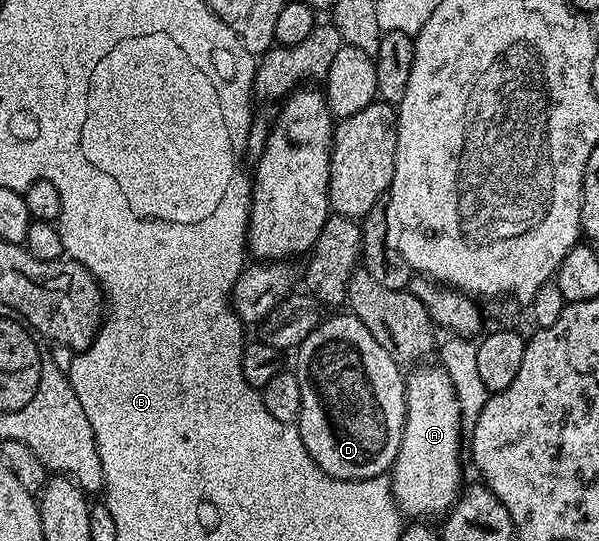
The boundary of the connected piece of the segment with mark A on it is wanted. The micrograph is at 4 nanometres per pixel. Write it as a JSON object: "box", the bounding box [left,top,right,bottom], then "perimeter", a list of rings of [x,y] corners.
{"box":[391,364,463,520],"perimeter":[[[421,364],[416,367],[417,370],[412,375],[411,373],[405,380],[405,427],[403,428],[403,436],[399,444],[399,452],[395,456],[391,467],[391,485],[393,488],[393,499],[397,502],[397,509],[402,515],[409,520],[433,520],[436,514],[445,516],[449,513],[450,508],[457,502],[457,496],[463,489],[463,481],[461,482],[461,450],[463,454],[463,438],[461,442],[461,429],[463,423],[461,421],[461,405],[457,399],[457,389],[453,386],[451,376],[447,376],[444,366],[434,364],[434,366],[425,366],[429,364]]]}

